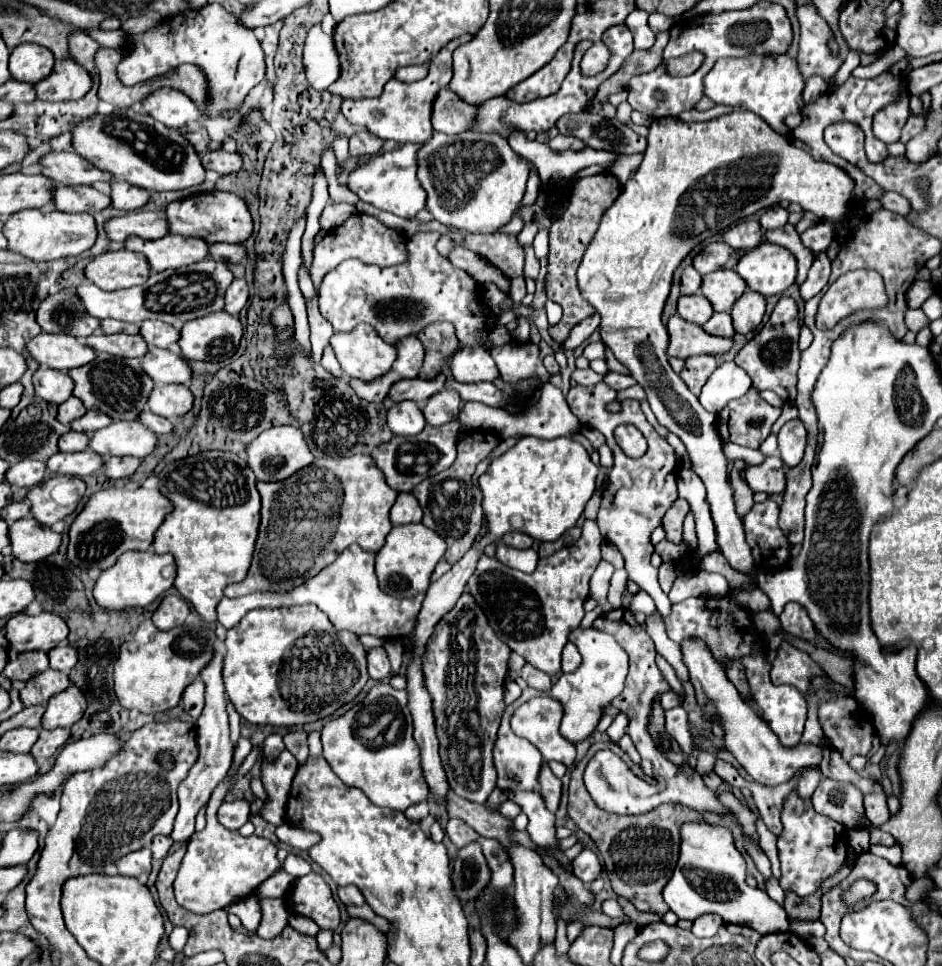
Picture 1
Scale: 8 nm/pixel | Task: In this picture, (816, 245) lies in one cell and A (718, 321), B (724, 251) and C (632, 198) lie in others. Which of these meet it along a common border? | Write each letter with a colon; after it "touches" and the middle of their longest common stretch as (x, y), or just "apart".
A: apart
B: apart
C: touches (832, 224)

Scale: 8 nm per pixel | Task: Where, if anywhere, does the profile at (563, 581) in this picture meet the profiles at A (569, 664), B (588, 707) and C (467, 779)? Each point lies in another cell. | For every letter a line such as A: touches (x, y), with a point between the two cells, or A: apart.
A: touches (561, 656)
B: touches (571, 632)
C: touches (488, 621)

